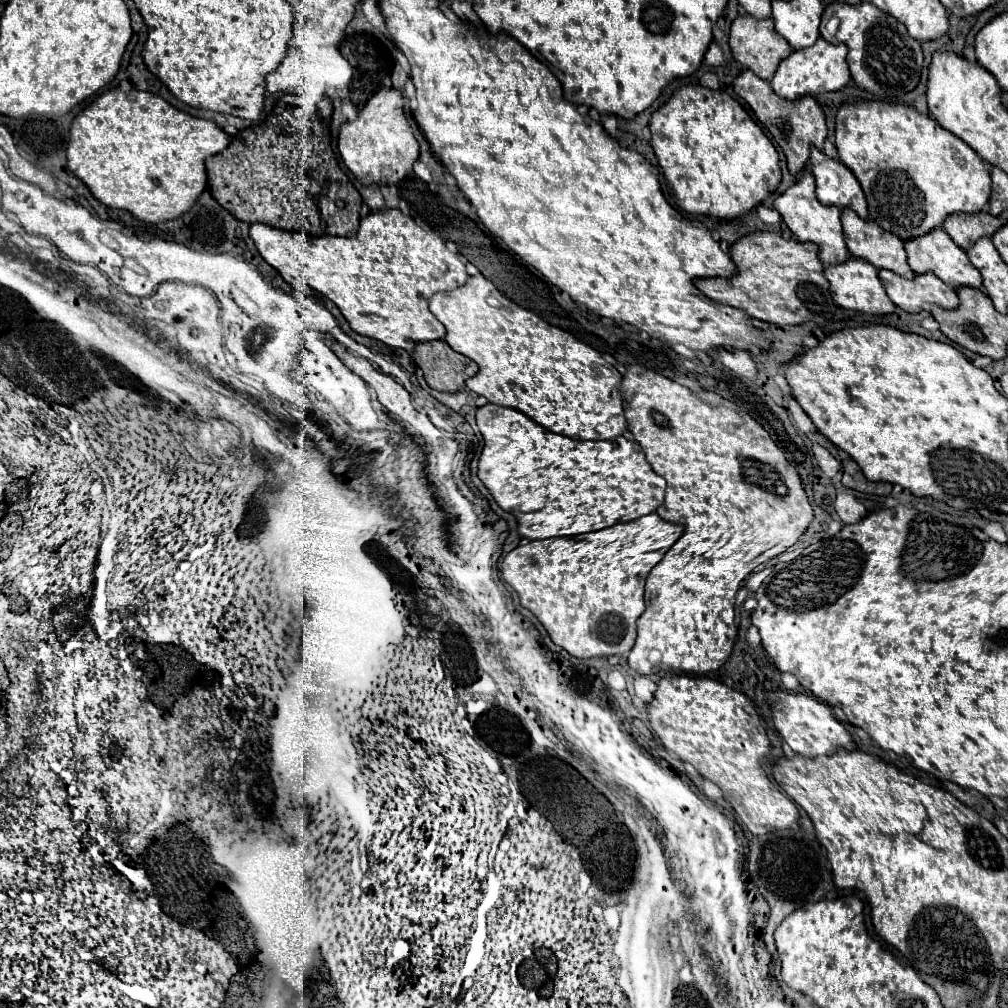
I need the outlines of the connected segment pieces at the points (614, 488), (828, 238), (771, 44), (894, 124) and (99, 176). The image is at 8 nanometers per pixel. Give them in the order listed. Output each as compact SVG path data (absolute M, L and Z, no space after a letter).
M486 404L476 412L478 430L484 438L484 450L478 464L478 478L490 490L498 506L518 520L518 534L528 540L576 536L602 530L618 522L630 522L654 512L666 490L666 480L652 470L644 452L634 440L624 436L604 442L582 442L538 426L532 418L514 408Z
M802 170L798 174L798 180L786 190L782 192L776 200L774 200L774 208L780 212L782 222L792 230L792 234L800 240L800 242L812 242L818 246L818 256L822 260L822 264L836 264L836 262L844 262L850 252L844 244L844 236L842 236L842 222L840 222L840 208L836 206L826 206L816 198L814 192L814 176L810 170Z
M740 14L732 26L730 26L730 48L734 58L744 66L750 68L754 74L758 74L764 80L770 80L772 74L776 72L776 66L780 64L782 58L786 58L792 52L792 46L788 46L788 40L782 38L776 28L774 22L770 18L758 20L750 14Z
M858 100L858 102L844 102L836 114L836 148L838 148L838 156L840 160L854 172L854 176L860 180L862 190L866 194L868 200L868 214L872 220L880 222L882 228L892 230L894 234L900 236L900 240L908 240L908 238L916 238L920 234L926 234L928 230L934 230L938 226L942 226L944 218L948 214L954 212L980 212L984 210L984 206L988 204L990 198L990 172L986 172L986 166L982 162L982 158L958 136L954 136L952 132L948 132L946 128L942 128L932 116L920 114L914 106L908 104L890 104L890 102L880 102L880 100Z
M112 88L100 94L72 120L68 142L68 168L90 188L94 198L98 198L102 204L110 208L124 208L132 212L138 220L158 224L178 218L192 208L200 192L206 188L204 160L224 150L228 142L230 136L214 122L194 118L170 106L164 98L152 92L122 92L120 88Z

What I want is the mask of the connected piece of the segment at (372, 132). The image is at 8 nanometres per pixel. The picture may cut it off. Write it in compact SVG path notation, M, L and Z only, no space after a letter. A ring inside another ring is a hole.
M396 88L378 90L366 102L364 110L358 114L354 122L342 124L340 136L338 136L338 150L348 170L364 186L378 186L378 184L390 184L390 182L398 184L408 174L412 174L412 166L420 156L420 148L404 116L402 92Z

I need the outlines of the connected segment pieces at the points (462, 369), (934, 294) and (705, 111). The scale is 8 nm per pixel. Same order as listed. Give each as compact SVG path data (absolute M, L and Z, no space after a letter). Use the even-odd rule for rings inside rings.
M446 340L420 342L414 352L414 362L422 368L428 386L440 392L464 390L466 380L478 372L478 364L454 352Z
M882 268L878 270L878 276L890 300L906 312L928 310L928 304L938 304L948 310L958 306L956 292L932 272L916 274L912 280L908 280L892 270Z
M686 84L678 88L666 104L662 104L650 118L652 148L658 164L678 196L680 208L690 214L706 214L716 218L738 218L756 208L770 192L776 190L782 174L778 166L778 152L766 138L760 126L750 118L744 106L724 90L710 90L700 84Z

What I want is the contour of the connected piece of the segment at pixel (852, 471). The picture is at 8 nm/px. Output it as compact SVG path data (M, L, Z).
M852 458L842 460L842 470L844 470L842 484L848 486L848 488L854 488L854 490L860 490L860 492L866 492L866 494L890 494L890 490L892 490L892 484L888 484L888 482L874 482L872 484L862 474L860 466L856 466L856 462Z

